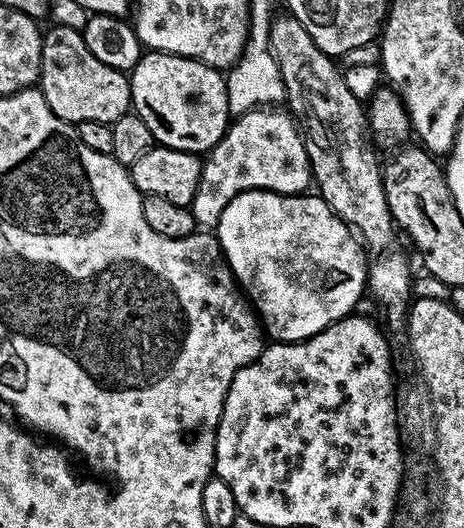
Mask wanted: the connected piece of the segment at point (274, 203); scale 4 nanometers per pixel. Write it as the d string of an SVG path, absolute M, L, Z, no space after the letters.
M247 191L235 195L227 207L223 207L223 215L218 219L215 226L215 236L221 245L221 255L225 259L233 273L233 280L243 290L246 298L251 302L266 334L273 336L272 340L277 343L292 343L295 341L306 341L309 337L314 337L319 331L323 331L334 321L340 321L343 317L348 317L354 312L357 300L367 289L367 253L363 248L358 236L349 228L349 224L330 207L319 195L309 197L305 193L276 193L275 191Z

